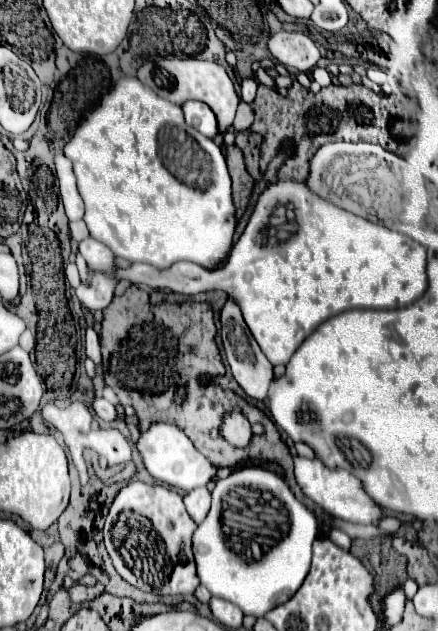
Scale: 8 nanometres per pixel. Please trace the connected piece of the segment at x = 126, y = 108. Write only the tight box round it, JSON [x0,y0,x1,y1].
[64,76,236,270]

